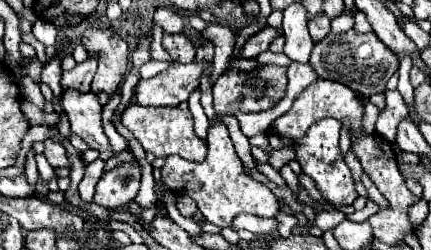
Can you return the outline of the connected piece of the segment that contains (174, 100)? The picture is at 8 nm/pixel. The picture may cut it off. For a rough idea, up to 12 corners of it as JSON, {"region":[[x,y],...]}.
{"region":[[198,62],[172,64],[134,88],[138,106],[178,106],[198,88]]}

